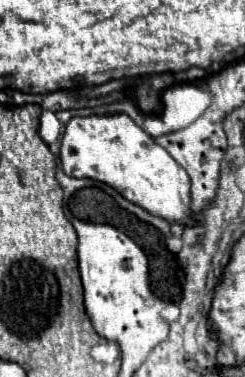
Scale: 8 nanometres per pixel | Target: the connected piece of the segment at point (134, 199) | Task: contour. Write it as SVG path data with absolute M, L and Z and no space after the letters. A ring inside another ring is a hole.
M128 114L74 116L60 144L62 170L72 178L92 178L112 186L132 204L168 222L190 224L190 176Z

